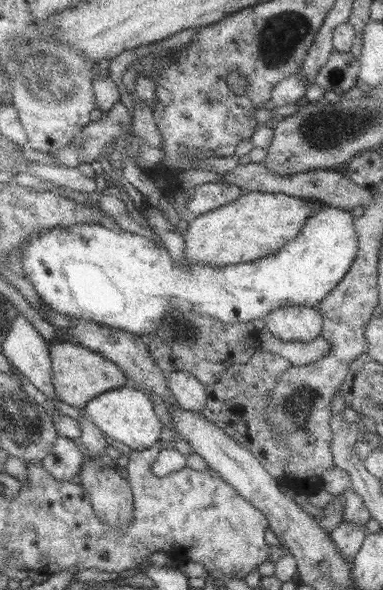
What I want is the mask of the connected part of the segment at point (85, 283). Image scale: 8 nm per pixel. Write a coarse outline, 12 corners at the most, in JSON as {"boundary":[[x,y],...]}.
{"boundary":[[315,203],[253,262],[178,266],[163,243],[100,224],[17,251],[63,316],[135,336],[172,308],[223,324],[317,305],[358,242]]}

